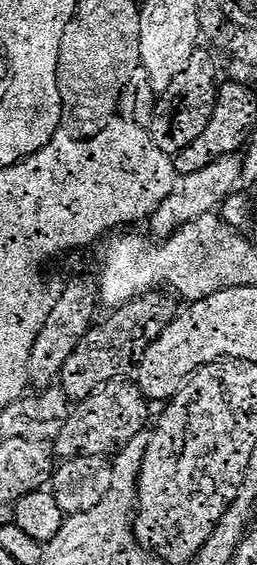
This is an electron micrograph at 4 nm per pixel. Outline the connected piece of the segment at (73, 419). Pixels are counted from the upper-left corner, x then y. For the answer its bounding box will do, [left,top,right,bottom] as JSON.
[55,383,149,459]

